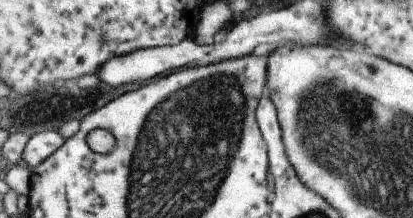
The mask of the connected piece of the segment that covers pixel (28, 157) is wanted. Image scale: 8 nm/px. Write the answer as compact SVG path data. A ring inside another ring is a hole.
M53 130L34 133L23 148L21 162L27 165L26 169L35 169L54 154L63 142L64 139Z

